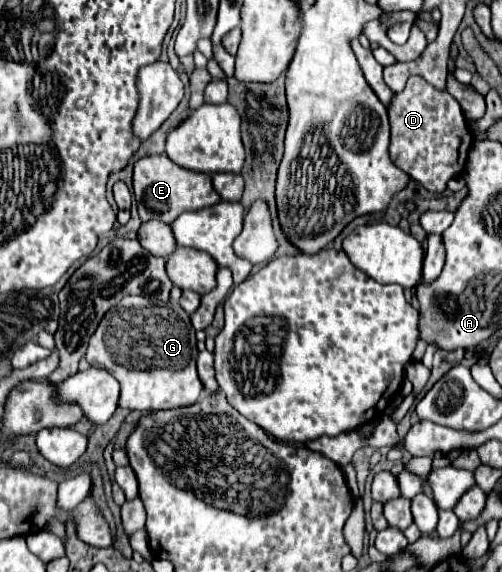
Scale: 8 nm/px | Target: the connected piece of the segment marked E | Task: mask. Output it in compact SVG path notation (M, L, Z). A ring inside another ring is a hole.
M167 154L159 156L145 156L135 162L133 172L133 194L137 200L137 210L143 222L151 218L159 218L167 224L171 224L181 212L185 210L201 210L207 206L213 206L215 202L221 202L219 194L215 192L211 184L211 176L203 172L193 172L177 166L167 158Z

